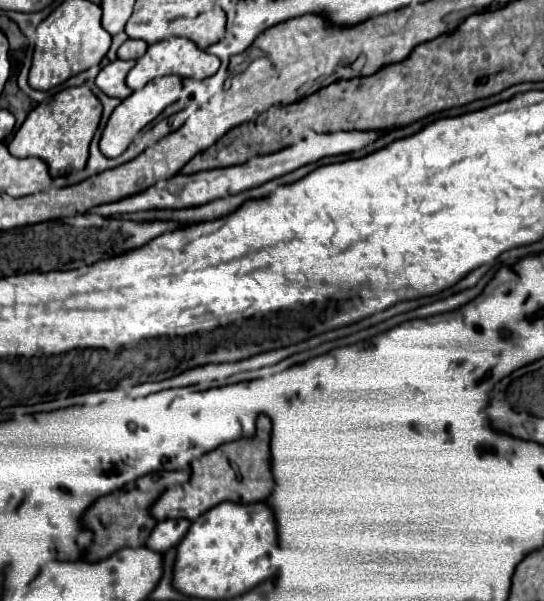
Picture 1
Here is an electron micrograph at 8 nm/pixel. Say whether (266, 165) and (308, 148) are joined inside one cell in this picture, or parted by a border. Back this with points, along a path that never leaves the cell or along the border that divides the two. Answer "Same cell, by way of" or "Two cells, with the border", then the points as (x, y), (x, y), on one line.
Same cell, by way of (266, 163)

